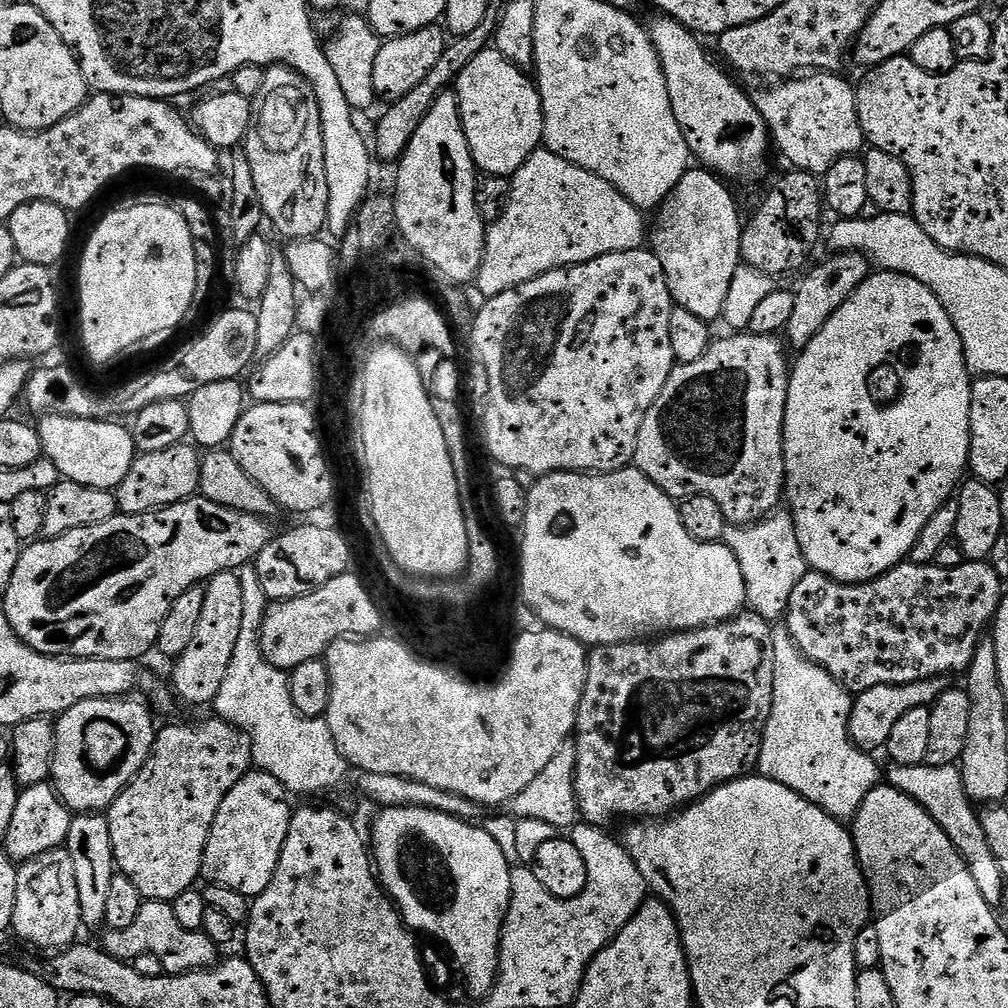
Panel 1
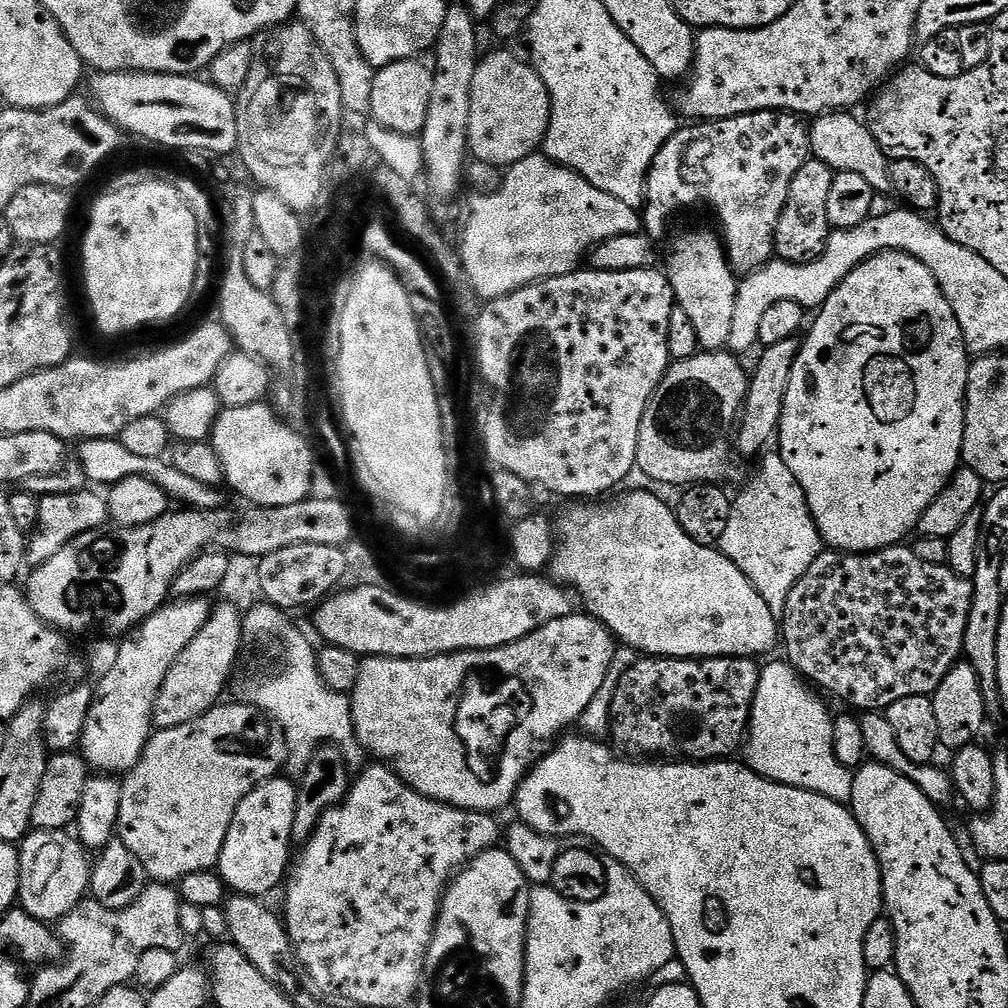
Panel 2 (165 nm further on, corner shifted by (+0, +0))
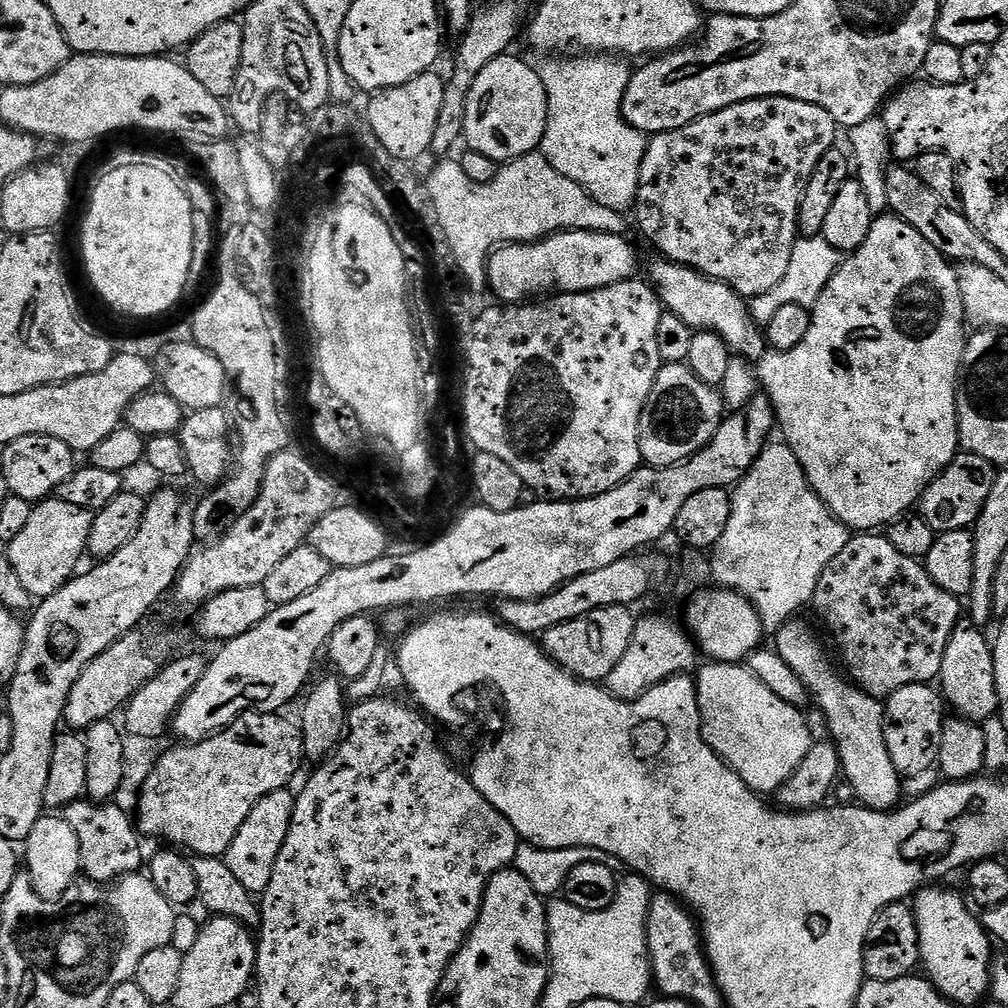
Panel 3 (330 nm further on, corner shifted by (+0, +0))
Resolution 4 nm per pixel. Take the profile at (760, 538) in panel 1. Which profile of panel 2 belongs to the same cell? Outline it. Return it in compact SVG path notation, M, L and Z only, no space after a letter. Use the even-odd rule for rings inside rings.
M767 451L758 472L732 502L730 522L718 545L720 552L750 578L754 590L762 594L770 614L783 617L790 590L810 570L822 551L820 531L810 514L805 492L777 451Z

